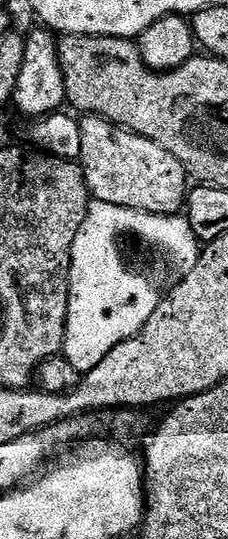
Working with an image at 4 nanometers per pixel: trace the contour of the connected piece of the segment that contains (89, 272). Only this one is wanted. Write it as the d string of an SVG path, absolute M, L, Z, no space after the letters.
M101 200L89 203L86 222L82 222L82 230L78 230L72 247L66 338L62 349L62 356L81 374L94 370L118 342L134 338L150 322L150 314L154 314L162 299L162 292L146 277L128 268L120 253L123 236L145 240L150 247L165 252L180 270L195 266L202 251L202 242L194 234L187 215L155 216Z

